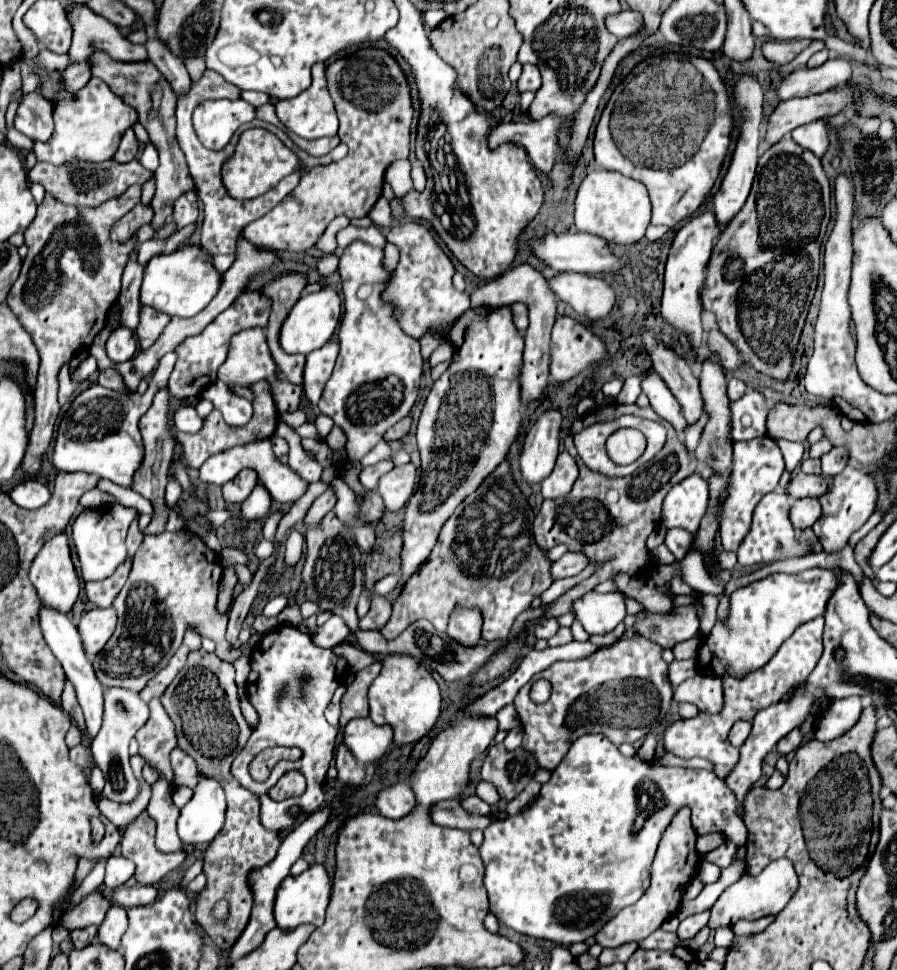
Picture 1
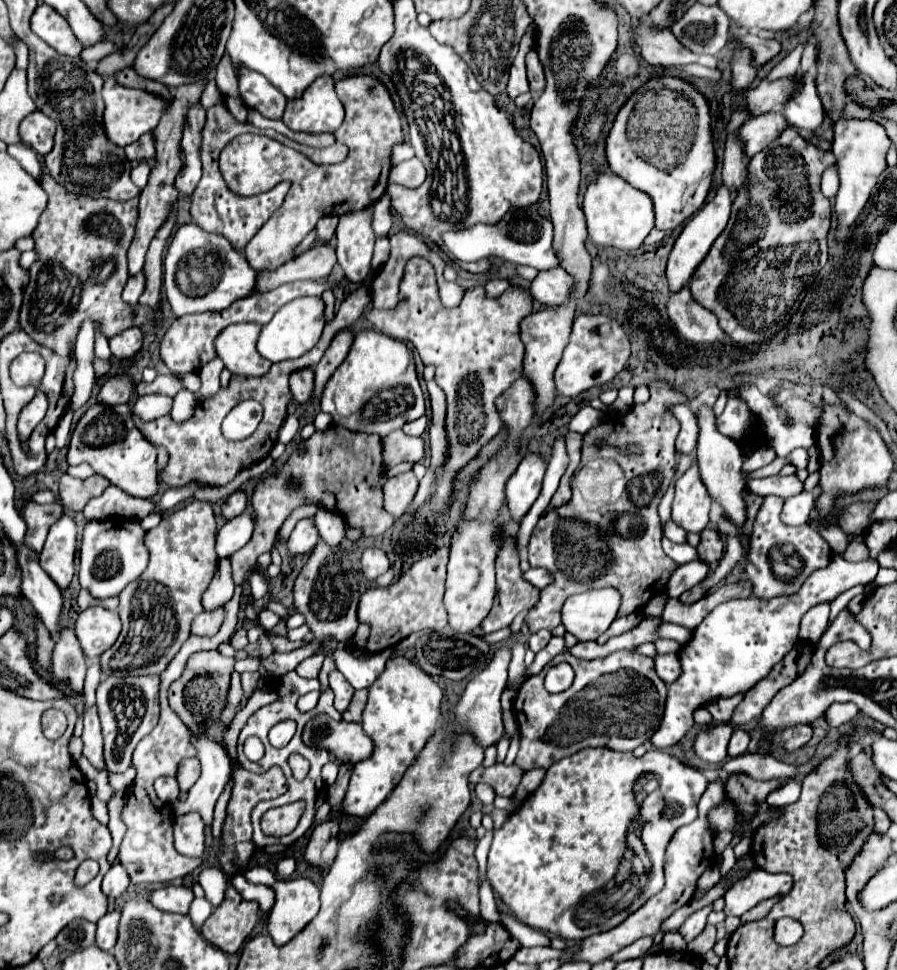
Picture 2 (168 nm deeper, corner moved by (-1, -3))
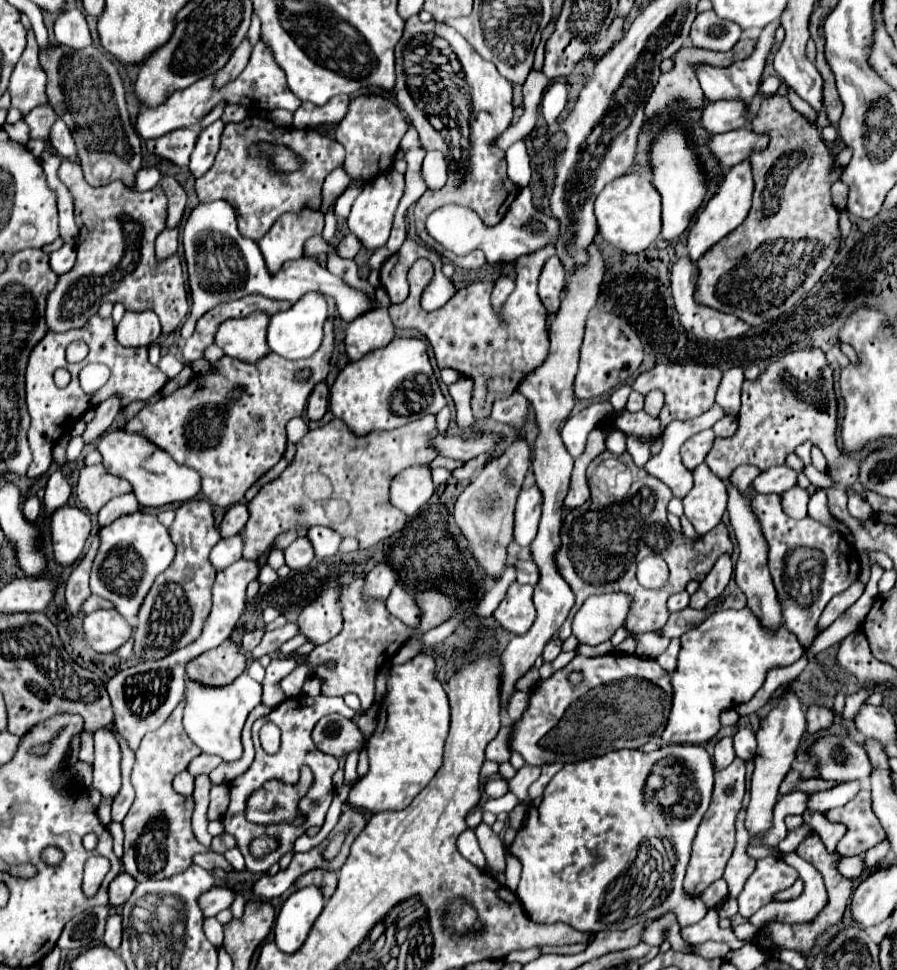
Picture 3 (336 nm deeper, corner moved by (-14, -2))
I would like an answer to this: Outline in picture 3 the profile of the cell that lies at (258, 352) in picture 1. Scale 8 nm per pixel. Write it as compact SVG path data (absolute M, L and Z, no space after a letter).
M263 312L249 314L247 318L225 320L215 336L215 344L241 362L259 362L263 354L269 354L267 346L267 322L269 316Z

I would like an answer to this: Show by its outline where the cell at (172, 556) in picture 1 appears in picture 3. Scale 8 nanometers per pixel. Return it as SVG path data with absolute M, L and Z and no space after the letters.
M193 498L185 502L169 526L171 540L177 548L171 566L155 578L143 606L137 614L137 628L133 634L133 658L139 660L159 660L167 654L195 642L203 630L203 622L211 610L211 586L215 582L217 570L209 562L211 548L221 540L219 528L215 526L211 504L203 498Z

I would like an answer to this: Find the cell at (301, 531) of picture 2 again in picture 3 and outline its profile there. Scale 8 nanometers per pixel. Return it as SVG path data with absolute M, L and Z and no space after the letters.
M299 536L285 550L285 562L289 568L305 568L313 558L315 558L315 550L311 550L311 542L307 542L307 536Z

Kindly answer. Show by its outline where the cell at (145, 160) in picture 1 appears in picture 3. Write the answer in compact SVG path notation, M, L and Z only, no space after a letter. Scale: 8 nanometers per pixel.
M151 166L151 168L141 168L141 170L137 172L137 182L135 182L135 186L137 186L137 190L145 192L145 190L155 188L155 186L159 184L159 180L161 180L159 168L155 168L155 166Z

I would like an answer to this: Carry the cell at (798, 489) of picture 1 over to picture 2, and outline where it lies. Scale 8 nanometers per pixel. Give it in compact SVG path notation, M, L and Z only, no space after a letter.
M772 475L772 477L764 477L764 479L750 479L746 483L746 489L750 493L756 493L758 497L766 497L766 495L778 495L782 499L790 497L790 495L798 495L802 491L802 481L798 481L796 475Z

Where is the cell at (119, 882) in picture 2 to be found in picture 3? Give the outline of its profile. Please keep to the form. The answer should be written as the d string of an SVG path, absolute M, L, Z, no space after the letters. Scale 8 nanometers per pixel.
M121 872L111 884L109 884L109 902L111 906L121 906L129 900L129 896L133 894L137 882L135 878L131 878L127 872Z

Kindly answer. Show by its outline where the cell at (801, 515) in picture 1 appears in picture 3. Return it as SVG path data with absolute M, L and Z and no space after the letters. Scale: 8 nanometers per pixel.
M799 486L787 490L785 494L781 494L783 498L783 510L787 516L795 518L795 520L801 520L807 516L807 504L811 500L811 494Z

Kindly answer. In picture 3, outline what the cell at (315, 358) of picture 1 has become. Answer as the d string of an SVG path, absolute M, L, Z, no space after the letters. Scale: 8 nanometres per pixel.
M381 286L375 289L375 296L379 308L371 310L371 314L363 314L363 318L355 318L355 322L351 322L345 332L343 342L349 362L357 362L371 350L377 350L393 340L395 326L389 318L389 296Z

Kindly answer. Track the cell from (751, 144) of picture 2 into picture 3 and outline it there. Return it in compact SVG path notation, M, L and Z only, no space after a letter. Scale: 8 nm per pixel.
M751 128L729 130L723 134L717 134L711 140L711 150L723 168L731 168L739 162L749 160L749 156L757 148L765 150L765 146L767 146L767 134L757 134Z

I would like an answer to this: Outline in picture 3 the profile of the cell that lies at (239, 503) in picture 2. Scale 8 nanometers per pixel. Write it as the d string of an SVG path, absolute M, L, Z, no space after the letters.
M235 504L227 510L219 530L221 530L221 536L227 538L227 536L233 536L233 534L239 534L243 530L243 526L247 524L247 518L249 518L249 508L247 504Z

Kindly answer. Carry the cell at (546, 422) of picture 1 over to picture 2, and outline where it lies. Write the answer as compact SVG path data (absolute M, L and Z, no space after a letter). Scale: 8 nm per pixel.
M526 453L518 471L506 481L506 507L512 521L520 523L520 519L528 513L536 497L540 495L542 477L546 471L546 463L536 453Z

